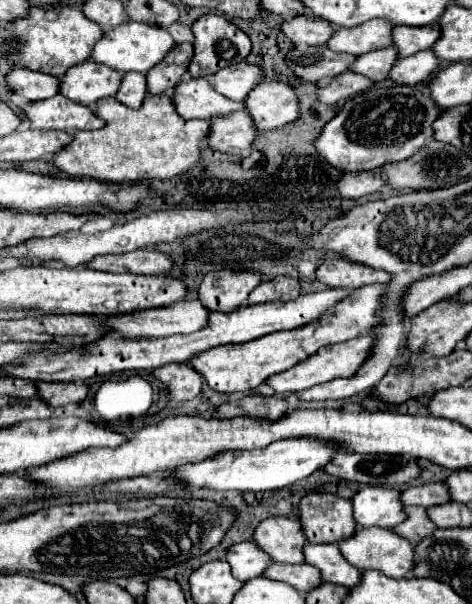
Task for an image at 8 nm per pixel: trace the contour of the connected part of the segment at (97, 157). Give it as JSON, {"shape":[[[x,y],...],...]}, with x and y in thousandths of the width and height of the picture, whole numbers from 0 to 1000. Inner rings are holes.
{"shape":[[[309,157],[297,180],[275,180],[242,161],[208,167],[203,187],[229,200],[220,214],[153,220],[153,237],[114,257],[110,270],[148,293],[208,300],[314,300],[360,296],[398,283],[424,263],[424,233],[436,227],[441,200],[390,200],[356,157]]]}

